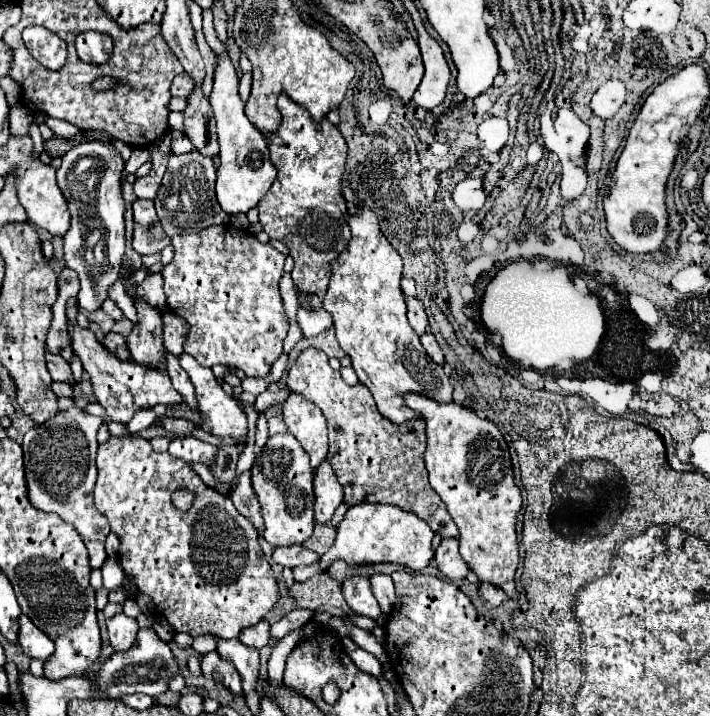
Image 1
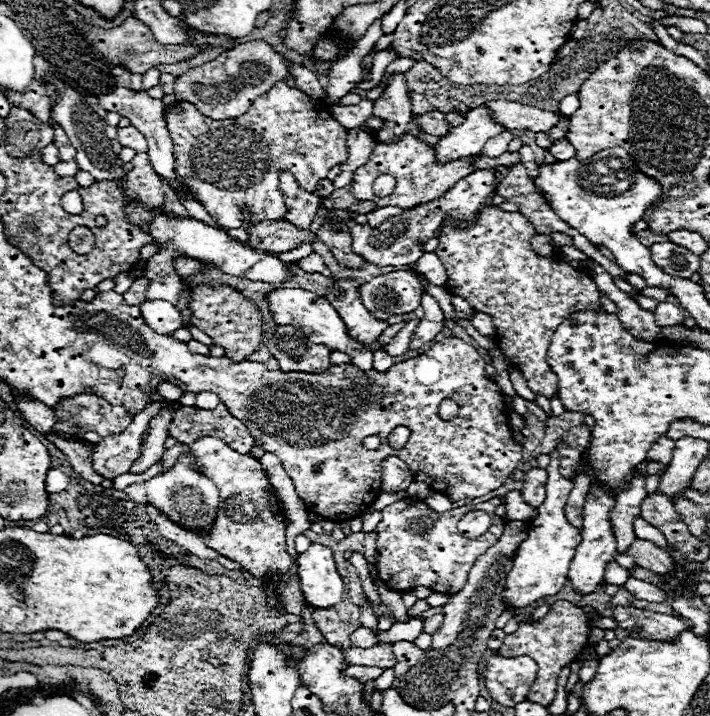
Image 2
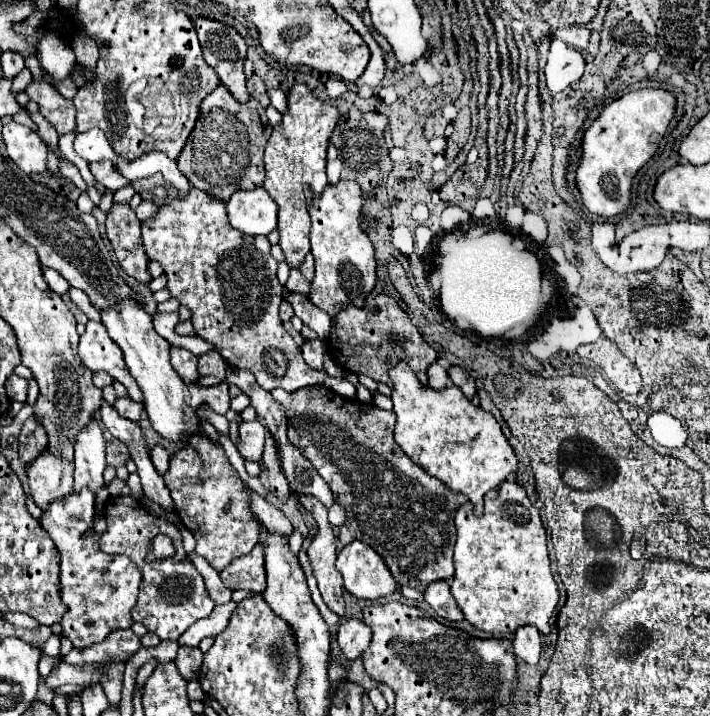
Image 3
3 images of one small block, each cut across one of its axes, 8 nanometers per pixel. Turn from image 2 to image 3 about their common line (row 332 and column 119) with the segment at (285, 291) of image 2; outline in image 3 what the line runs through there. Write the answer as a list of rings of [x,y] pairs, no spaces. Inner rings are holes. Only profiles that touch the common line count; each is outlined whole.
[[[126,298],[114,308],[108,308],[102,314],[102,322],[110,334],[110,338],[120,346],[124,354],[124,362],[138,382],[140,390],[144,392],[144,408],[148,412],[152,428],[170,442],[188,440],[192,436],[200,436],[200,420],[196,416],[196,410],[200,404],[208,402],[208,406],[216,414],[226,414],[230,408],[230,396],[228,396],[228,384],[222,382],[212,388],[204,388],[198,384],[186,384],[176,374],[176,370],[170,364],[170,344],[156,334],[152,328],[152,316],[148,316],[146,310],[134,304],[134,300]]]

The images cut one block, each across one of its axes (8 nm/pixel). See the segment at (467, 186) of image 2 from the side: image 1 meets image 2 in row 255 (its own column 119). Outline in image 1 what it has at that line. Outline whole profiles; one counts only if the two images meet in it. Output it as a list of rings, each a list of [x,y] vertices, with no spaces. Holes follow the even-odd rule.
[[[70,326],[70,340],[72,340],[72,350],[80,356],[84,370],[90,374],[92,380],[92,390],[98,400],[98,404],[106,410],[104,422],[130,422],[130,418],[138,410],[150,410],[156,404],[182,404],[184,398],[180,392],[174,390],[168,374],[162,368],[152,368],[138,364],[136,360],[120,360],[104,348],[102,342],[96,340],[92,330],[82,330],[78,326]]]

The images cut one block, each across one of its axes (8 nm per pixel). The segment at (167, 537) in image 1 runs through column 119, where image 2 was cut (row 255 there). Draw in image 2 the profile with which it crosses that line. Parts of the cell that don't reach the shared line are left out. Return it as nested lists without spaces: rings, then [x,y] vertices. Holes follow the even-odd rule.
[[[488,206],[480,212],[476,224],[470,228],[458,230],[454,224],[444,224],[438,234],[438,248],[434,250],[436,256],[442,260],[444,270],[448,274],[446,290],[450,294],[464,298],[474,312],[484,312],[492,316],[496,326],[496,342],[500,350],[512,358],[512,364],[522,372],[526,378],[526,384],[532,392],[546,394],[552,398],[558,394],[558,378],[550,372],[550,366],[546,364],[546,350],[552,340],[554,330],[576,310],[586,308],[600,308],[600,292],[594,284],[594,280],[580,268],[572,268],[568,262],[564,262],[560,256],[548,256],[540,258],[534,254],[530,238],[536,234],[534,226],[518,212],[502,212],[496,206]]]

